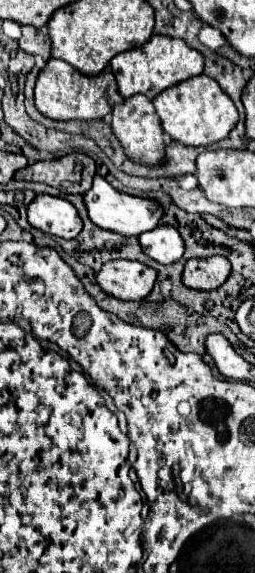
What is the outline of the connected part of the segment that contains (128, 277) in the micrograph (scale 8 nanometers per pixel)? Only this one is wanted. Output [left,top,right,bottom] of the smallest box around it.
[96,260,156,300]

